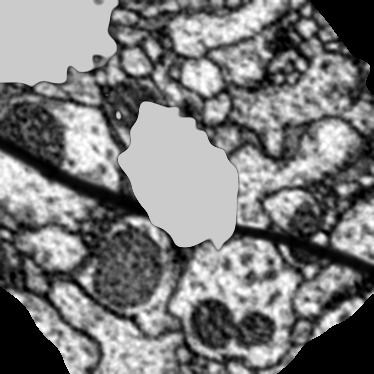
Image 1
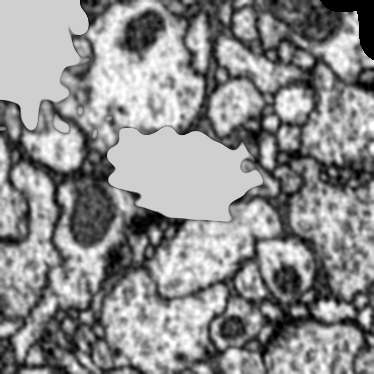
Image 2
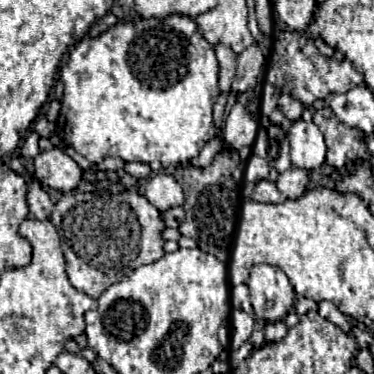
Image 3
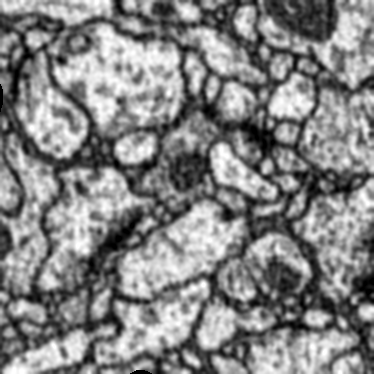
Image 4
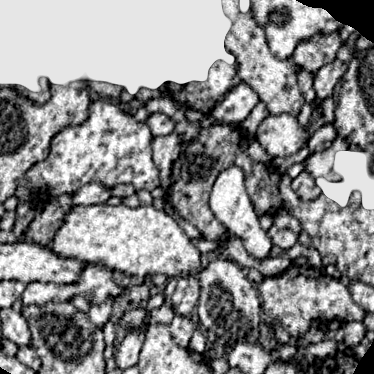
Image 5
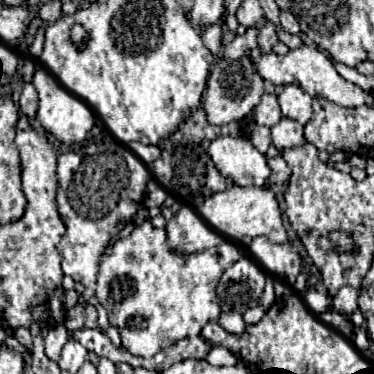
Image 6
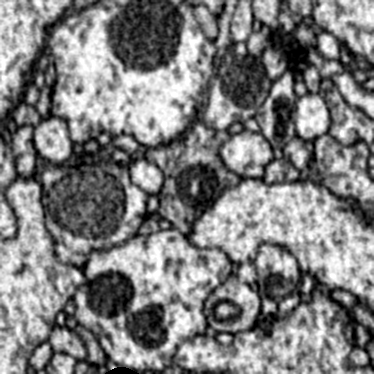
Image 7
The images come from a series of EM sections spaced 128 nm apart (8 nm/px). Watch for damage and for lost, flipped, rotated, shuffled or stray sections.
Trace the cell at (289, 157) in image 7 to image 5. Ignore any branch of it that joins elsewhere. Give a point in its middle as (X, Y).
(306, 188)

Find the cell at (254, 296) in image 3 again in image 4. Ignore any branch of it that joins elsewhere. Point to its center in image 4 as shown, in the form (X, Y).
(279, 268)

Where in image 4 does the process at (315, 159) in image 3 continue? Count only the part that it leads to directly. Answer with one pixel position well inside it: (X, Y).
(293, 101)

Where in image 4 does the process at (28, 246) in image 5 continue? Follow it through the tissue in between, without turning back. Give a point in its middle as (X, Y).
(22, 370)

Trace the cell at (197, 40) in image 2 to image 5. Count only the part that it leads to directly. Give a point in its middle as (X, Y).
(234, 108)

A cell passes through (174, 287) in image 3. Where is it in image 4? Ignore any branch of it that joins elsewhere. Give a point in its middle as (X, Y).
(147, 329)

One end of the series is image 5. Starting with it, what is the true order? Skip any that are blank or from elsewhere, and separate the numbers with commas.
5, 4, 2, 6, 1, 7, 3

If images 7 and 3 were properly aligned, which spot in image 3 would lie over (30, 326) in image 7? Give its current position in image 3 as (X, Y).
(43, 348)

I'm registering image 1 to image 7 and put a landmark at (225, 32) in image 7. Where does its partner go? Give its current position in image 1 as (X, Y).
(86, 90)

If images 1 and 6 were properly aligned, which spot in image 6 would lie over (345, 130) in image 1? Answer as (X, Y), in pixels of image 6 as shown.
(365, 247)

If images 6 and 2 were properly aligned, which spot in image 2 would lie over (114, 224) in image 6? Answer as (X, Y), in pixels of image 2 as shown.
(109, 258)

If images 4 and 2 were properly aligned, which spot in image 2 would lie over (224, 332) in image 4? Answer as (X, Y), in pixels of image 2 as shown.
(240, 333)

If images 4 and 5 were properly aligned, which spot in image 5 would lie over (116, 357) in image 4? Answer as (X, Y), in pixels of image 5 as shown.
(38, 295)

